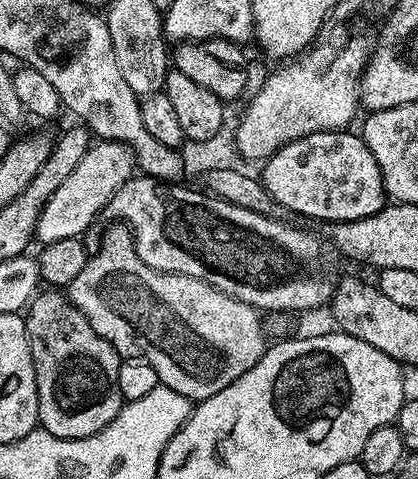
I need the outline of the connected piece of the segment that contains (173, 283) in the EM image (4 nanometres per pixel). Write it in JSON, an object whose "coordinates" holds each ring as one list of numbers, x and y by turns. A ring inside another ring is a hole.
{"coordinates":[[124,222,112,223,116,224,109,226,108,233,105,234,104,241,100,244,100,249,97,252,93,251,89,255,86,266,82,268,82,274,78,274,78,278,74,278,74,282,66,285,68,301,78,310,82,310,82,314,90,322,90,326,94,326,94,330,98,330,98,334,102,334,102,338,106,338,106,342,110,342,110,346,114,346,114,350,120,355,121,361,137,360,138,362,146,362,146,366,154,366,154,374,158,374,160,383,170,390,182,394,187,400,193,402,205,400,210,398,210,394,218,394,218,390,226,390,226,386,230,386,235,380,242,378,242,374,246,374,246,370,250,370,262,358,262,354,266,349,264,324,260,321,261,313,257,309,250,307,246,302,242,302,230,294,222,294,222,290,202,282,198,278,159,272,150,266,146,266,146,262,142,262,142,258,138,258,136,253,133,229,131,232,128,229,129,225]]}

